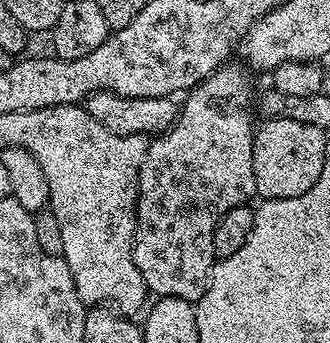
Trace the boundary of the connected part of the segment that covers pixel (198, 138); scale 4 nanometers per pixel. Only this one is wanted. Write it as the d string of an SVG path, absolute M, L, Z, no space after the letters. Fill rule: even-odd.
M224 65L220 67L204 83L199 83L196 87L192 87L190 91L186 92L184 99L187 100L182 100L178 119L176 119L169 130L156 134L148 142L145 161L141 161L139 196L135 202L135 248L133 249L133 261L145 281L148 292L152 296L177 297L178 299L189 301L193 305L198 303L199 298L203 296L205 289L209 285L211 270L217 262L215 234L217 233L217 225L221 221L221 217L225 217L225 213L229 213L229 209L250 204L252 202L250 199L254 200L256 198L255 182L253 181L253 141L255 140L257 123L256 120L251 120L251 111L253 115L253 91L251 95L250 77L252 78L252 76L242 66L239 66L240 68L231 66Z

